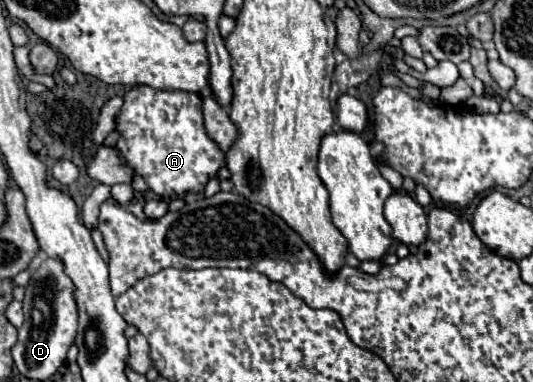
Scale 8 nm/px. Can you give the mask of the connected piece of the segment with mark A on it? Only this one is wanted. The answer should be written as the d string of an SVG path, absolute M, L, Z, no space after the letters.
M141 85L127 91L123 99L125 105L117 115L117 131L121 131L117 149L133 171L163 199L203 191L207 179L225 165L225 153L205 133L201 97L189 91L157 91Z

